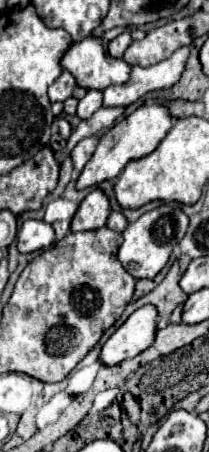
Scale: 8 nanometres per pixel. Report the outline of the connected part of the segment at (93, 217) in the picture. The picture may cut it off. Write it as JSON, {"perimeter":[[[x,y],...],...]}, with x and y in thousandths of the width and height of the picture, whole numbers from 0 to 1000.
{"perimeter":[[[450,418],[440,427],[411,431],[411,440],[383,449],[335,507],[344,511],[450,511],[507,498],[526,471],[526,449],[507,431],[478,418]]]}

